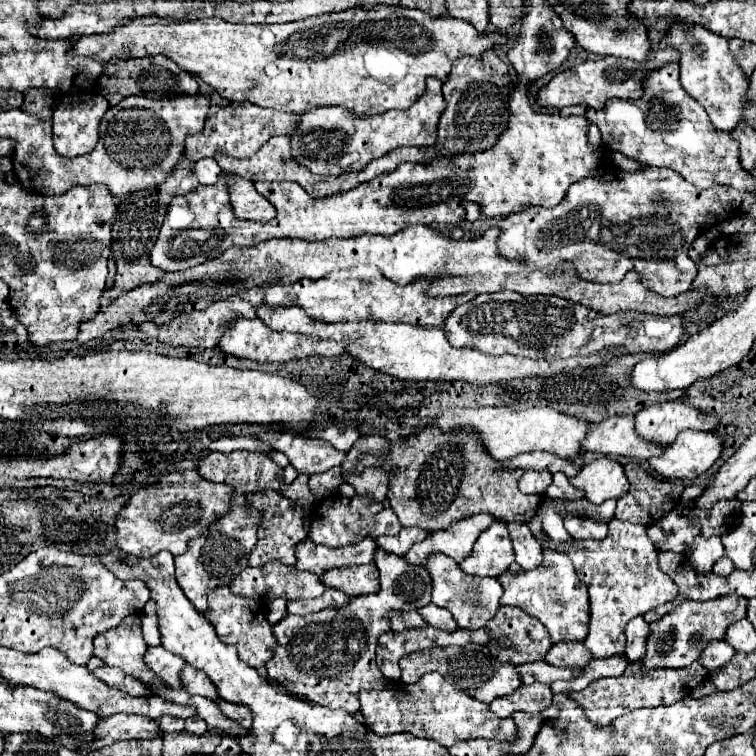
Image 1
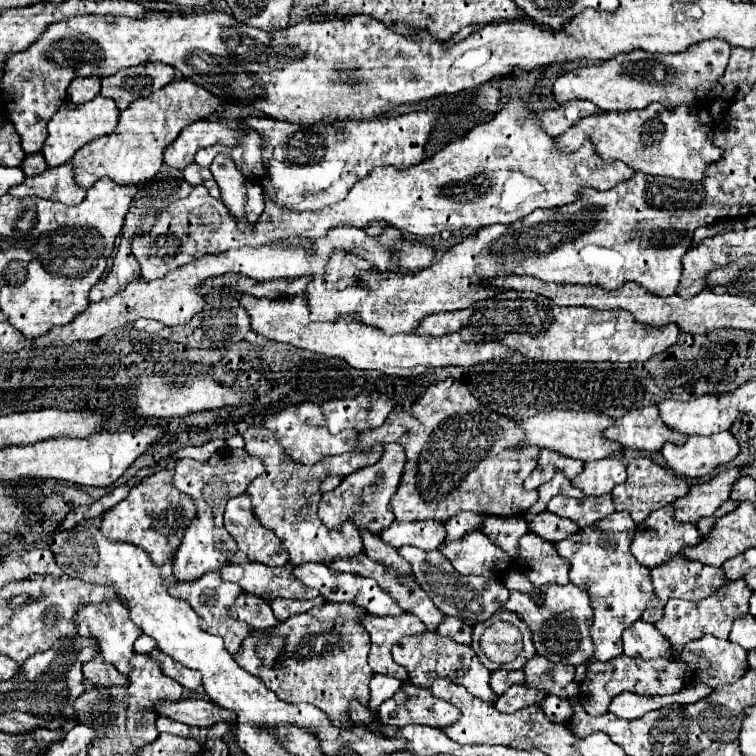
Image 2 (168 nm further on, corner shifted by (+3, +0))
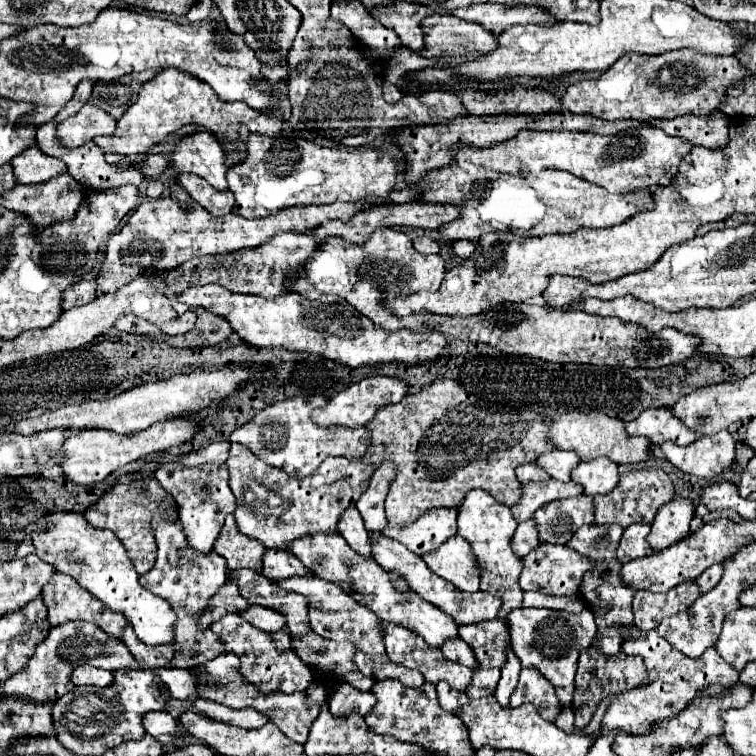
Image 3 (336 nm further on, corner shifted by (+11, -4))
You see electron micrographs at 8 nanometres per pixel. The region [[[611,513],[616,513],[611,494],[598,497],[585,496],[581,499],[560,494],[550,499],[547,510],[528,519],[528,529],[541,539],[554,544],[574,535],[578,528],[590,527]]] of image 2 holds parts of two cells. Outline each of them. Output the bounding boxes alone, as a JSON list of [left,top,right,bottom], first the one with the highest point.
[[547,494,616,528],[528,510,578,544]]

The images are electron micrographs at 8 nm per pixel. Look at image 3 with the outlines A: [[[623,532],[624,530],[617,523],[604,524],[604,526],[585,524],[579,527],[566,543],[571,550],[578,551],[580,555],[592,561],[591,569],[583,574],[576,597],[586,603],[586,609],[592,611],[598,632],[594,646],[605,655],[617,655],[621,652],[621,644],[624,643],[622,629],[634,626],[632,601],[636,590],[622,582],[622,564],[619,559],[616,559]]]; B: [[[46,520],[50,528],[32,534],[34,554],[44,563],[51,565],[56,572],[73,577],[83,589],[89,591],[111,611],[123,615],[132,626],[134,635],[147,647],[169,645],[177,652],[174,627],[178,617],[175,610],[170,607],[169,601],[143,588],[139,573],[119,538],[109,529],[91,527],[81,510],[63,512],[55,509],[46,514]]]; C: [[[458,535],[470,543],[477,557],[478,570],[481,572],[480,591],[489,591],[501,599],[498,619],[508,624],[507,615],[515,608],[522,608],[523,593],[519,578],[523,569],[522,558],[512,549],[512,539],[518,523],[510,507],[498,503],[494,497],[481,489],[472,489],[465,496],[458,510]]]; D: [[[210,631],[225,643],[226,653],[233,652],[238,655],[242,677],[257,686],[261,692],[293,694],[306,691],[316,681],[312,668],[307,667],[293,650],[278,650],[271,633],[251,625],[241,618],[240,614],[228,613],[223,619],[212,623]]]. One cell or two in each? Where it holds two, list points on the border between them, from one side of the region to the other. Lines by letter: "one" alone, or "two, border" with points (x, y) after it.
A: one
B: one
C: one
D: one

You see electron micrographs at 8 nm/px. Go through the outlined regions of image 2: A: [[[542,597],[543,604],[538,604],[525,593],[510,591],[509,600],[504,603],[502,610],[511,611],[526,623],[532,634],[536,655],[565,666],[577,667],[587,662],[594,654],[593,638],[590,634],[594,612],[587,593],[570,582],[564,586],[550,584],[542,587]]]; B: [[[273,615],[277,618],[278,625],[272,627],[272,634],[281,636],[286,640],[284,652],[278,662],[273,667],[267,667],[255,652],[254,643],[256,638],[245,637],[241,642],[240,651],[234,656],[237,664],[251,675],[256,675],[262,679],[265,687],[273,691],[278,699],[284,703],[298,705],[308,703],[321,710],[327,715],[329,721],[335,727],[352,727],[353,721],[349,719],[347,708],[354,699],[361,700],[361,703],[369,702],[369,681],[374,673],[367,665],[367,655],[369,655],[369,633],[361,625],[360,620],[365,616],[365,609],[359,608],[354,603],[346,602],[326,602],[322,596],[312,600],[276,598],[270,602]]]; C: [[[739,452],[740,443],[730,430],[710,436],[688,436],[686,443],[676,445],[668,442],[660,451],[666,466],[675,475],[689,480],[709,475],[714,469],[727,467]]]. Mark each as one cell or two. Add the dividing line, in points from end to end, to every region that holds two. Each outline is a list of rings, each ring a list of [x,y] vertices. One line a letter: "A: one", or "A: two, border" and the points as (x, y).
A: one
B: two, border (325, 601), (301, 612), (278, 622)
C: one

